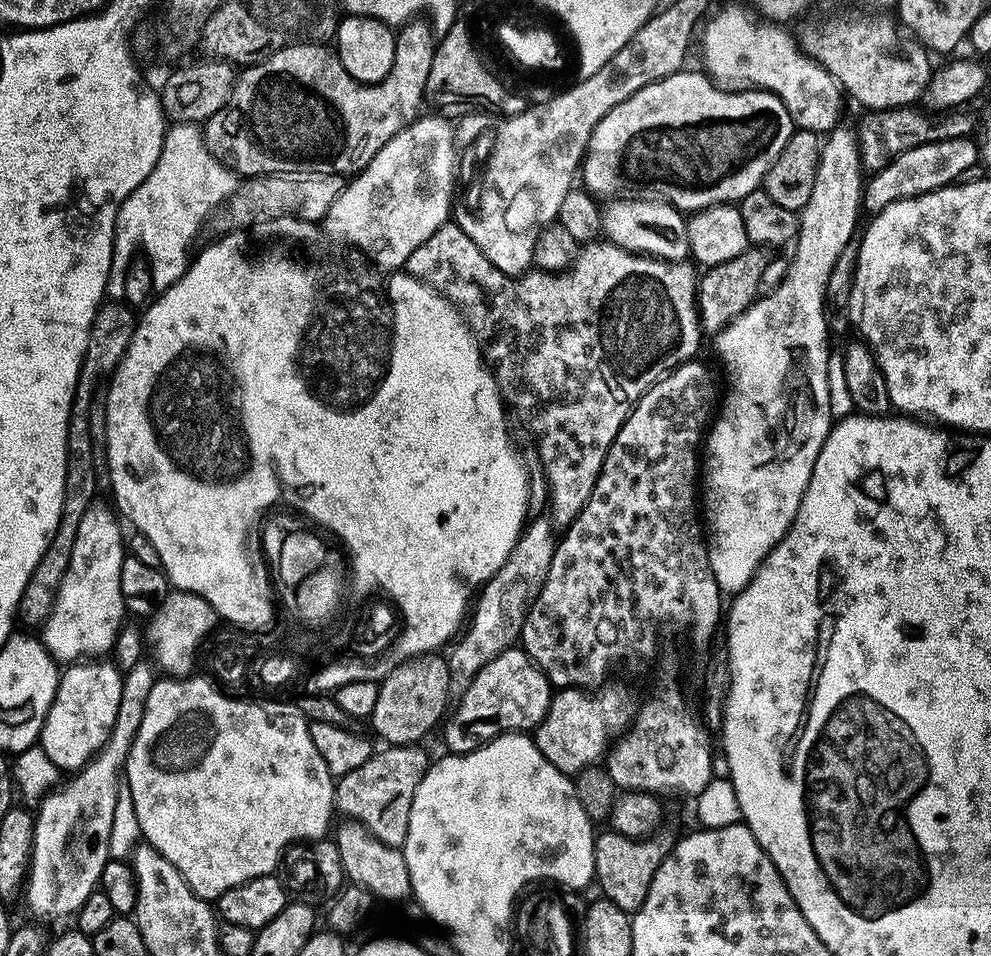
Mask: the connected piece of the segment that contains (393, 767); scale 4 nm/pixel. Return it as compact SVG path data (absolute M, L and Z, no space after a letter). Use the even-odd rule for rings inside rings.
M389 747L381 754L373 755L372 760L362 770L354 774L339 777L336 785L336 812L351 818L355 823L365 824L386 846L403 849L410 830L410 810L414 810L414 794L418 794L418 786L422 786L424 777L420 774L420 760L412 760L408 756L404 763L396 759L396 748Z

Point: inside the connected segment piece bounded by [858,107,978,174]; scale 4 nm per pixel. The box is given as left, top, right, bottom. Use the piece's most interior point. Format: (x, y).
(883, 137)

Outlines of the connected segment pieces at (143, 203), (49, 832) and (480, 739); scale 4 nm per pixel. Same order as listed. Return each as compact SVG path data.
M175 125L164 141L164 153L154 174L150 174L145 184L120 208L112 284L123 285L125 271L133 259L131 256L141 248L148 255L146 260L152 270L155 291L163 294L171 290L188 273L188 251L199 238L208 215L210 220L213 213L223 209L241 183L241 177L212 155L197 125Z
M145 662L134 666L134 670L130 670L130 674L124 677L124 685L122 686L122 706L118 710L118 718L116 719L116 725L112 731L112 736L108 739L108 743L104 745L103 750L96 755L95 760L91 760L85 768L80 769L71 777L72 780L68 785L57 787L55 790L48 792L43 797L42 803L39 805L40 812L36 816L36 837L34 838L34 850L32 851L32 867L30 869L30 875L28 883L26 885L26 900L28 896L28 908L37 916L40 920L68 920L79 916L83 907L86 906L86 902L90 901L92 895L98 892L101 887L101 880L103 878L104 871L106 870L109 861L112 860L111 856L111 835L114 833L114 816L115 811L118 809L119 794L122 787L122 775L128 767L128 756L132 752L134 742L138 738L138 730L142 730L142 718L146 718L146 702L150 702L150 693L154 691L158 679L158 672L151 663Z
M519 647L503 652L473 678L471 686L459 697L460 705L443 725L447 751L454 756L465 756L484 747L491 740L505 734L532 734L548 717L554 689L544 677L544 671L536 667L527 652Z

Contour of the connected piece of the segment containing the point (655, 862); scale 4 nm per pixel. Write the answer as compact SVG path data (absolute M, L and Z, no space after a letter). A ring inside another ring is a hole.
M608 830L608 833L596 838L596 880L602 891L603 899L609 900L622 911L635 914L646 902L650 894L650 886L654 882L654 874L662 866L662 862L672 851L673 841L656 840L657 838L632 839Z

